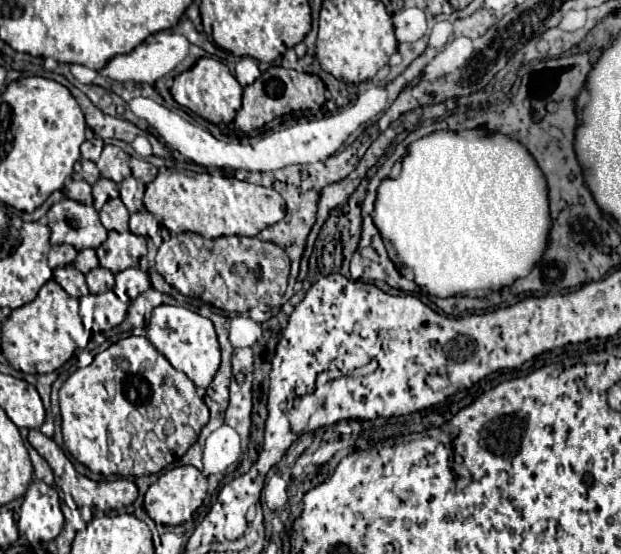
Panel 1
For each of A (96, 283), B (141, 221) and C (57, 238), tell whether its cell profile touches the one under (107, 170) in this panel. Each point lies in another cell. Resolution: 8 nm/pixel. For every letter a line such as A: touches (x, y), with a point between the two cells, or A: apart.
A: apart
B: apart
C: apart

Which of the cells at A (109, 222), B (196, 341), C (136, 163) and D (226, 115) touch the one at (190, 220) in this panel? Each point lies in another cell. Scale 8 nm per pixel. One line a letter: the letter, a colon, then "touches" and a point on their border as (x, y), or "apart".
A: apart
B: apart
C: touches (153, 178)
D: apart

